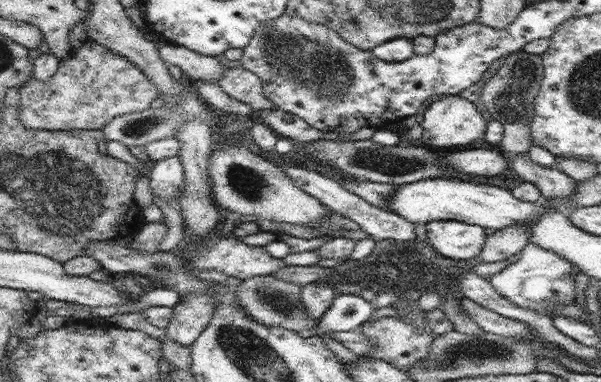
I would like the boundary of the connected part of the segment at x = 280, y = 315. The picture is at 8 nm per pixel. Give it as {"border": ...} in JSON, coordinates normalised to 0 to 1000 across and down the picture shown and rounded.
{"border":[[[454,717],[444,723],[421,723],[411,733],[401,733],[401,749],[391,754],[394,770],[394,791],[401,801],[401,817],[408,817],[411,827],[418,827],[424,838],[424,848],[438,848],[438,853],[461,853],[481,869],[504,869],[504,864],[521,864],[527,880],[527,859],[531,859],[531,832],[521,832],[501,796],[501,749],[488,743],[488,738],[474,738],[464,733]]]}

